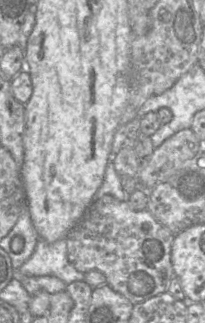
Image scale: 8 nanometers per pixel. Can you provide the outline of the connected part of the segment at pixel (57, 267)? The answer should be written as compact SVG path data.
M39 238L33 254L19 272L24 276L55 276L66 284L84 280L84 273L69 262L66 238L55 242Z

